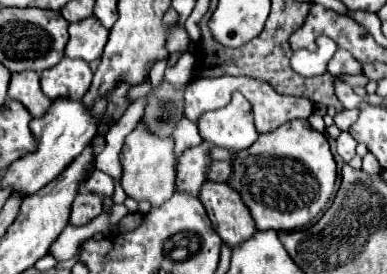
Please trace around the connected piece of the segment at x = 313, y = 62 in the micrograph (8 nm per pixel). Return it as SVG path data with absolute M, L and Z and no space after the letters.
M319 37L315 43L317 43L315 51L297 49L291 57L291 67L303 77L323 75L327 71L329 59L333 57L333 53L337 49L337 45L329 37Z

